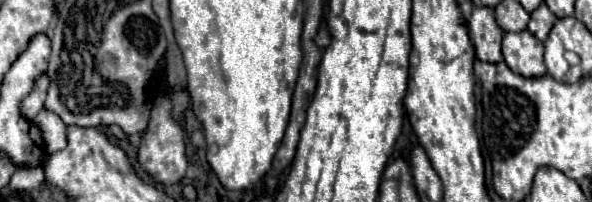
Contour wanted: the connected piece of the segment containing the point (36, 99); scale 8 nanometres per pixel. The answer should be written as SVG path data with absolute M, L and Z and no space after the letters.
M41 73L41 75L35 79L33 91L31 91L31 93L21 101L21 105L19 105L21 115L23 115L27 121L33 121L35 115L43 109L47 89L49 89L49 77L47 77L47 73Z

